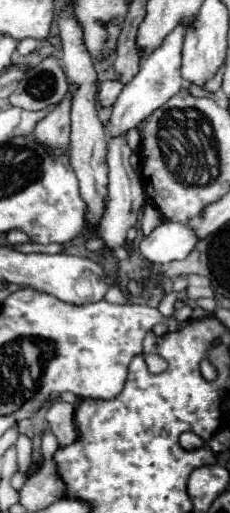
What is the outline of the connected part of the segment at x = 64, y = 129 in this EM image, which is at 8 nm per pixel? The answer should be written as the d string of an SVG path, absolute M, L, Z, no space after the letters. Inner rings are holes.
M69 83L67 95L61 99L61 103L43 119L37 123L33 135L39 143L43 143L51 153L63 153L69 149L69 133L71 133L71 97L75 93L75 85Z

